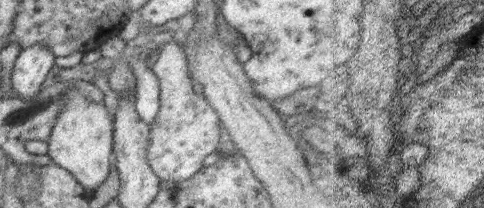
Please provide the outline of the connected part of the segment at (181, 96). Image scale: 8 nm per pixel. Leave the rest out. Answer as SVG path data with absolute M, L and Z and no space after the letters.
M168 40L156 63L152 67L160 86L161 108L151 123L150 144L147 153L148 166L160 181L169 180L172 184L192 178L204 167L204 159L217 151L226 156L228 149L219 142L223 130L218 113L210 106L204 95L194 92L194 82L188 75L186 56L182 48Z

